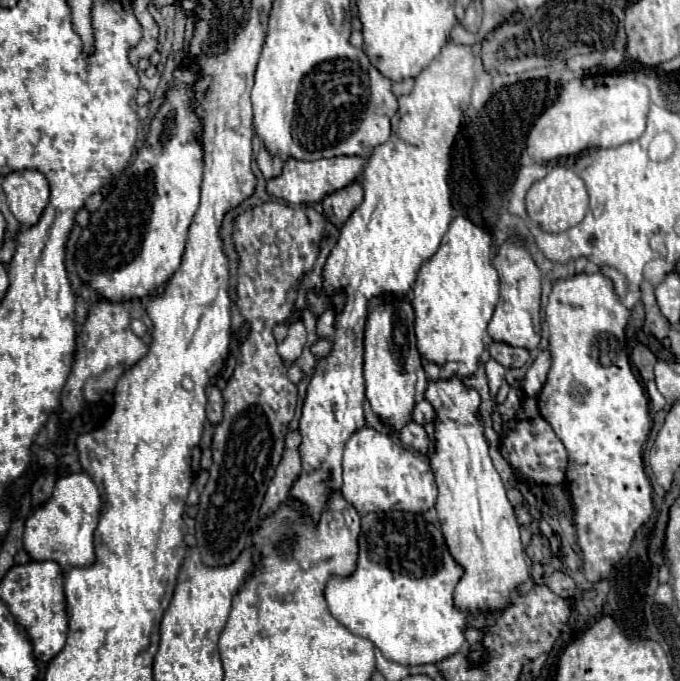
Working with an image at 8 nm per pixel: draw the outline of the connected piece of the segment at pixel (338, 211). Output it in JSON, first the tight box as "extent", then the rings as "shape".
{"extent":[322,179,364,229],"shape":[[[358,179],[352,185],[324,197],[324,201],[322,201],[324,215],[340,229],[344,225],[344,221],[350,217],[350,213],[362,203],[362,197],[364,197],[364,193],[362,193],[362,185]]]}

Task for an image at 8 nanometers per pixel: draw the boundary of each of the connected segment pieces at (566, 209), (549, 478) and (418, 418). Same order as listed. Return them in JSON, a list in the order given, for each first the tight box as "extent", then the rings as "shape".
[{"extent":[526,167,588,233],"shape":[[[552,167],[548,171],[548,175],[540,181],[536,181],[528,195],[526,195],[526,209],[528,209],[528,215],[534,223],[538,223],[544,231],[550,231],[550,233],[562,233],[574,225],[578,225],[586,211],[588,211],[588,191],[586,191],[586,185],[582,181],[582,177],[578,173],[574,173],[572,169],[566,169],[566,167]]]},{"extent":[502,417,568,485],"shape":[[[534,417],[520,421],[502,443],[502,457],[512,465],[512,469],[532,483],[560,485],[564,481],[564,471],[568,463],[568,453],[544,417]]]},{"extent":[414,399,436,425],"shape":[[[424,399],[420,401],[416,407],[414,407],[414,421],[420,423],[420,425],[426,425],[426,423],[432,423],[436,419],[436,411],[434,407]]]}]

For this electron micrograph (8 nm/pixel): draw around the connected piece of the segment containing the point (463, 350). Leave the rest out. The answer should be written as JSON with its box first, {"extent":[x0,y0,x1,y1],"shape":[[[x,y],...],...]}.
{"extent":[412,215,498,379],"shape":[[[458,215],[450,223],[436,255],[422,265],[412,291],[420,357],[442,369],[440,379],[472,377],[484,351],[482,337],[498,303],[498,273],[490,265],[490,235]]]}

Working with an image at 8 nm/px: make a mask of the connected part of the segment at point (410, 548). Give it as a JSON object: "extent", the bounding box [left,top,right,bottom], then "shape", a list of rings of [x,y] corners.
{"extent":[326,511,486,665],"shape":[[[390,511],[390,513],[368,513],[362,517],[360,539],[358,539],[358,563],[348,577],[330,577],[326,583],[326,601],[330,613],[354,635],[370,639],[386,659],[402,665],[426,665],[440,663],[442,659],[458,653],[464,639],[466,627],[486,627],[486,615],[468,615],[458,611],[452,601],[454,587],[462,577],[464,569],[452,559],[444,543],[442,533],[418,513]]]}

